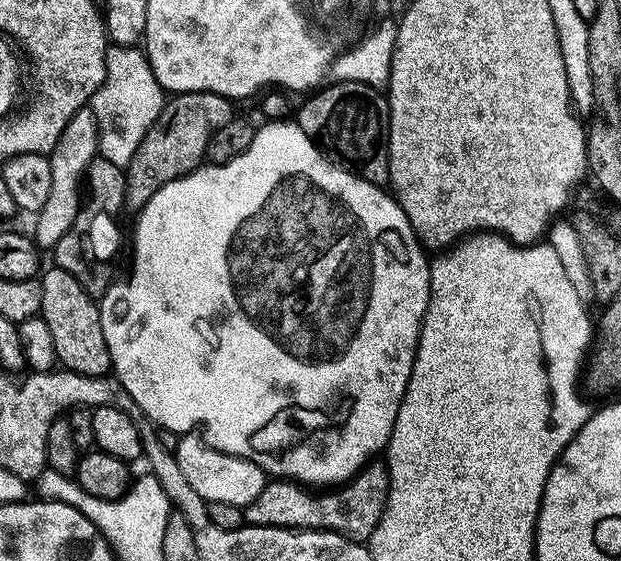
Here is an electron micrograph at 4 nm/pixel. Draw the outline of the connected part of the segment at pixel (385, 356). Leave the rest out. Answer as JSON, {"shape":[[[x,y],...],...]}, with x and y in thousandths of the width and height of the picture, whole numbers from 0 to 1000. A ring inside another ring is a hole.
{"shape":[[[436,217],[430,221],[432,228],[419,226],[411,237],[411,251],[401,260],[398,271],[388,275],[378,285],[362,294],[322,298],[308,312],[298,314],[291,321],[280,321],[279,326],[258,335],[246,355],[235,364],[233,373],[221,385],[224,401],[217,406],[217,480],[213,481],[211,494],[200,506],[182,508],[184,504],[180,504],[164,522],[159,558],[166,569],[169,610],[176,617],[184,668],[192,668],[187,670],[190,683],[196,684],[200,695],[211,704],[214,717],[221,717],[221,724],[227,724],[227,731],[233,731],[233,738],[245,756],[258,765],[271,763],[275,770],[288,770],[287,774],[308,774],[316,766],[324,766],[325,775],[341,799],[390,820],[406,820],[415,834],[424,836],[436,852],[480,859],[488,866],[514,866],[507,863],[551,866],[559,857],[572,854],[593,827],[609,815],[604,811],[615,799],[618,804],[630,790],[639,738],[646,731],[655,690],[662,679],[662,668],[668,658],[668,635],[675,629],[675,595],[681,588],[681,569],[688,563],[688,547],[694,537],[694,471],[691,469],[691,456],[688,463],[686,453],[689,455],[689,451],[684,447],[683,437],[668,417],[668,405],[659,396],[652,374],[644,367],[634,348],[625,346],[622,349],[610,337],[615,333],[609,326],[588,321],[585,316],[559,305],[557,299],[535,292],[514,269],[514,262],[483,232],[480,219],[465,219]]]}

